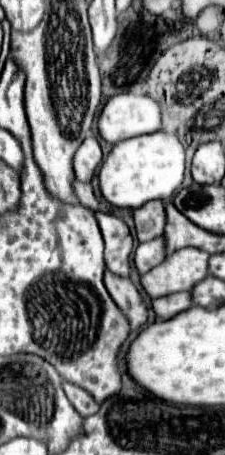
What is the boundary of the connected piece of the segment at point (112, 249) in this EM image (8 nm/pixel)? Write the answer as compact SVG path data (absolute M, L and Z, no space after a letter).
M96 213L104 237L104 261L106 269L120 277L130 277L130 253L132 253L132 235L126 223L118 217Z

